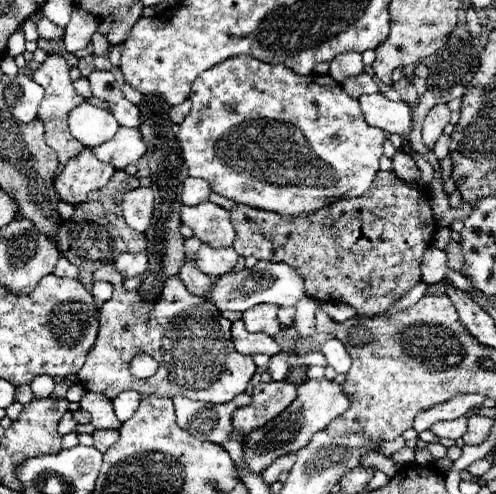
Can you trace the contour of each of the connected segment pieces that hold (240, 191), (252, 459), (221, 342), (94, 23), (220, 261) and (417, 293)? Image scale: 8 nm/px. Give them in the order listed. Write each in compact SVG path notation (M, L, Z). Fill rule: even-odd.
M240 54L206 70L190 92L192 110L178 130L178 144L190 176L208 180L220 196L250 208L296 218L308 216L342 198L362 196L382 156L386 132L366 124L358 100L350 98L332 76L296 74L284 64L268 64Z
M326 378L302 382L298 386L296 400L278 416L278 420L274 418L268 424L264 424L262 428L256 428L256 432L248 432L244 436L244 442L242 442L242 446L244 446L242 448L244 450L244 466L250 472L260 474L276 458L280 458L284 454L290 454L290 452L298 452L300 448L304 448L316 432L324 430L336 416L346 412L346 408L348 408L348 396L344 396L340 384L330 382Z
M104 264L94 272L96 280L108 280L114 284L114 294L100 308L100 330L94 348L88 352L84 368L78 378L86 390L116 398L124 390L136 390L138 394L176 396L182 394L192 400L224 404L242 394L256 372L250 356L234 350L230 340L230 322L218 312L218 308L200 296L186 290L182 280L168 278L162 290L162 300L148 306L142 294L122 290L124 278L114 270L114 264ZM136 354L150 354L158 360L160 368L154 376L138 380L130 374L130 360Z
M74 8L72 20L66 26L66 34L64 34L64 48L68 52L86 48L90 44L92 34L98 30L98 24L100 20L96 20L96 16L92 16L90 12L84 12L82 8Z
M202 244L200 250L196 252L196 262L200 270L212 278L232 272L236 266L236 260L238 260L238 254L232 246L216 250L216 248L208 248L208 244Z
M420 282L420 284L416 284L416 286L414 286L414 288L412 288L412 290L410 290L410 292L408 292L408 294L406 294L398 304L396 304L396 306L392 306L384 316L396 314L396 312L400 312L400 310L404 310L404 308L408 308L408 306L416 304L416 302L426 294L426 290L428 290L428 288L430 288L428 284L422 284L422 282Z

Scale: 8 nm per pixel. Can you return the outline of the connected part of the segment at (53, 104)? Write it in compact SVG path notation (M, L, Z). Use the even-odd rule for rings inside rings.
M50 54L46 58L46 62L40 64L40 68L32 74L32 80L38 82L46 90L46 96L38 106L38 118L44 122L46 142L50 144L52 150L56 150L60 164L66 164L68 160L76 158L84 150L84 146L76 138L72 138L72 134L68 132L68 114L70 114L70 110L84 102L84 98L74 90L68 72L70 72L70 66L66 64L66 60L62 56L58 56L58 54Z

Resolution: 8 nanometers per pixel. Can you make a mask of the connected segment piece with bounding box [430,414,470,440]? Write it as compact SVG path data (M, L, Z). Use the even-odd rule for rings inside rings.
M462 416L462 418L456 418L456 420L444 420L444 422L436 422L430 430L440 436L440 438L462 438L464 432L466 432L466 426L468 426L468 416Z

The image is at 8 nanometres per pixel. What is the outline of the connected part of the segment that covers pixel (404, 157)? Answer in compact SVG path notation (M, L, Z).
M396 150L396 156L392 162L394 162L394 172L396 172L396 176L400 176L400 180L404 180L406 184L412 184L412 186L420 184L420 172L418 172L414 160L404 150Z

